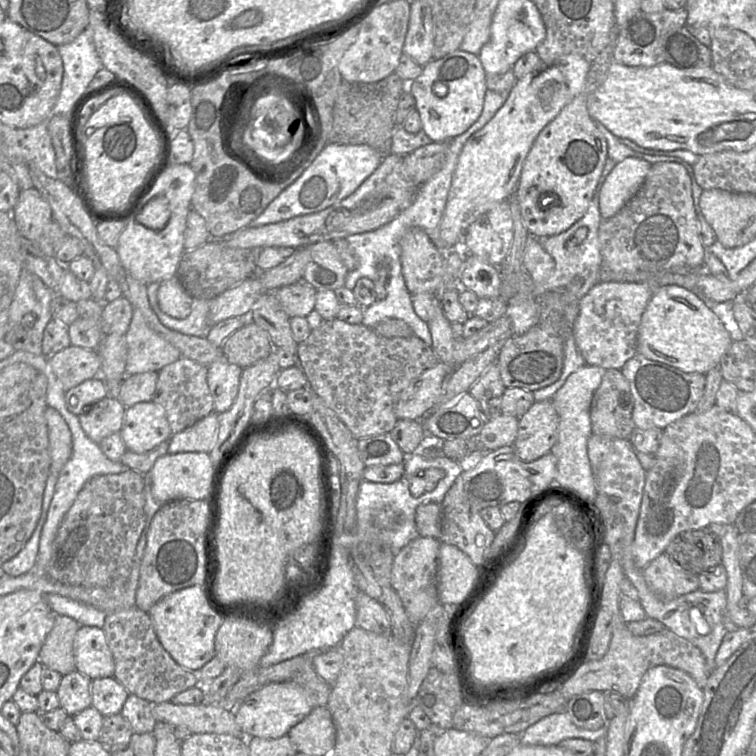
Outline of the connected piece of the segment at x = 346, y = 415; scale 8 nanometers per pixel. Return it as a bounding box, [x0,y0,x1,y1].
[298,318,439,439]

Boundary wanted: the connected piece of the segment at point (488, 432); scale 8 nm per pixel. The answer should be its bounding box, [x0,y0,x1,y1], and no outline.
[476,414,519,451]

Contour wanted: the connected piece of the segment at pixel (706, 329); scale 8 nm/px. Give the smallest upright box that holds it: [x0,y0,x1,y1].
[637,285,733,374]

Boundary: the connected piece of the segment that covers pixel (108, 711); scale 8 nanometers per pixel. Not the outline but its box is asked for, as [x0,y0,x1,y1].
[91,676,129,716]

